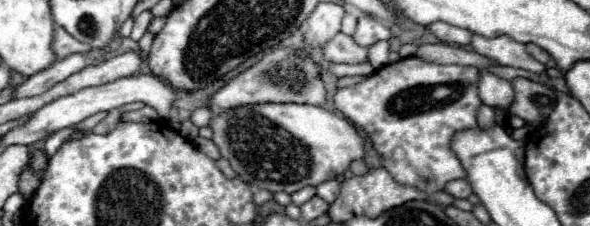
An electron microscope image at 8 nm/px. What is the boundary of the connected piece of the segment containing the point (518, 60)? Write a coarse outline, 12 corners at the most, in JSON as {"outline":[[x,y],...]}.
{"outline":[[474,34],[472,48],[502,66],[528,68],[524,44]]}

